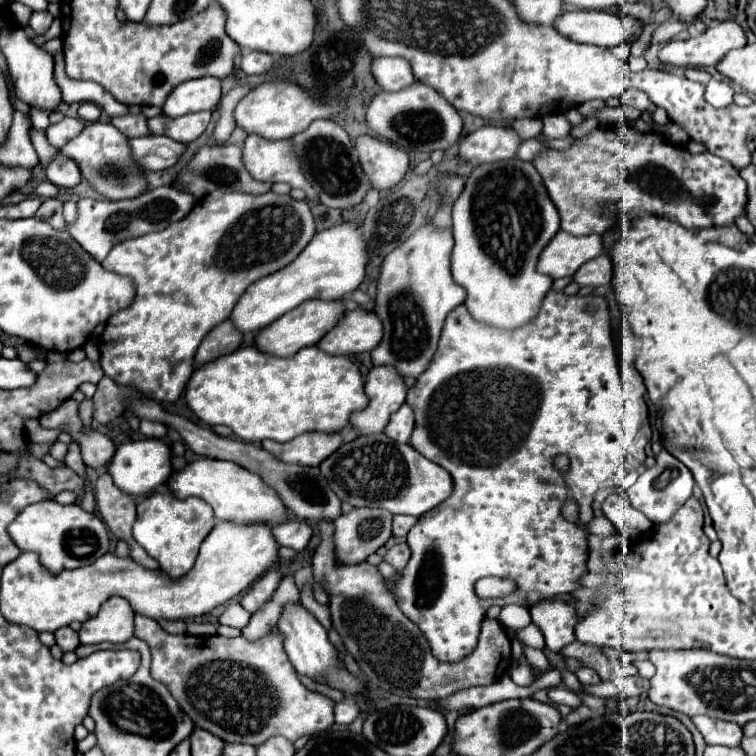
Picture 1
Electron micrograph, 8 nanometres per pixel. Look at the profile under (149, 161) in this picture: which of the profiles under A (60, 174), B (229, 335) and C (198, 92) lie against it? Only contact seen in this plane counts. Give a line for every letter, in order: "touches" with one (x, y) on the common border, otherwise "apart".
A: apart
B: apart
C: apart

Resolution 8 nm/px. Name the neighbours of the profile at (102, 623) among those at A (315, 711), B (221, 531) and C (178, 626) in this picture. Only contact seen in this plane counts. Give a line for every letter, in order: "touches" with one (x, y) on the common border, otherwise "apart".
A: touches (133, 623)
B: touches (108, 599)
C: apart

